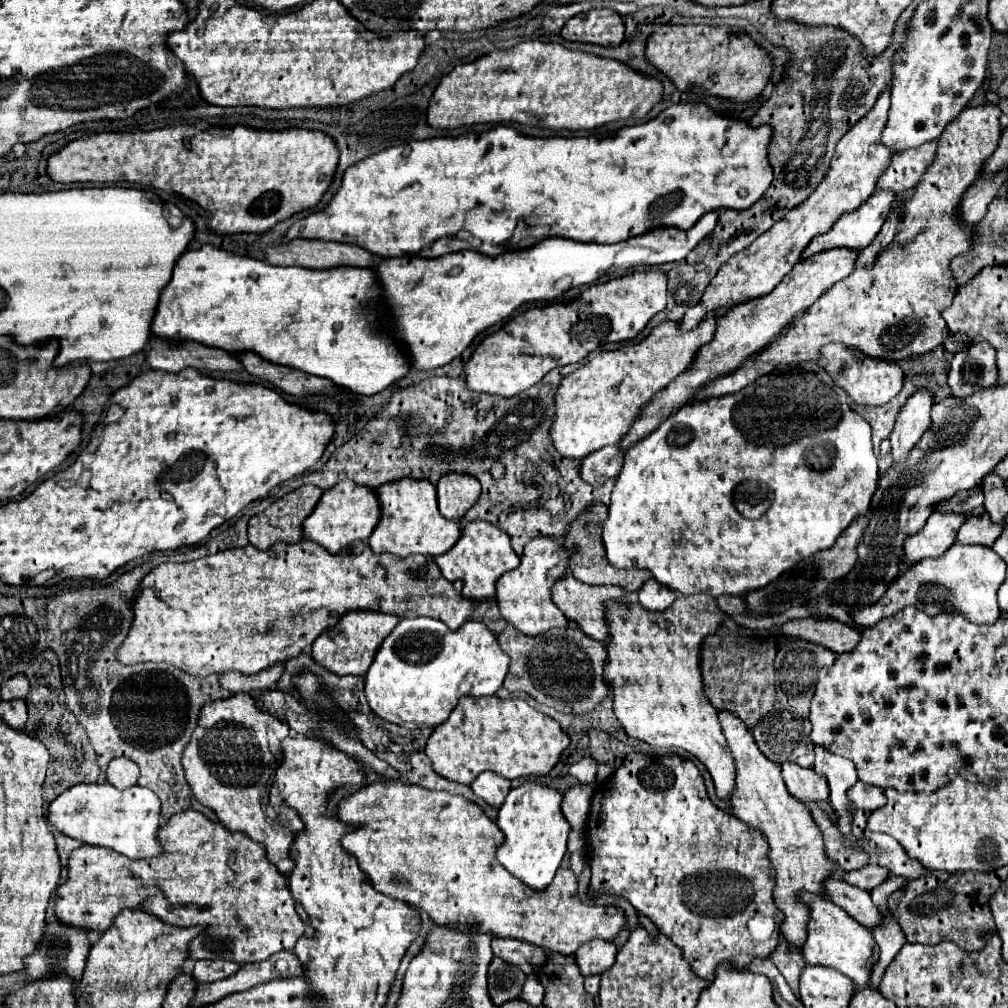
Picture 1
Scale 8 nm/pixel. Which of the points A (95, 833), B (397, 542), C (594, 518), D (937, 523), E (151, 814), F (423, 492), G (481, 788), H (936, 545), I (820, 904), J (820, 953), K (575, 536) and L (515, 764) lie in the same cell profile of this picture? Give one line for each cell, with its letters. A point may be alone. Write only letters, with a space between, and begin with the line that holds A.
A E
B F
C K
D H
G
I J
L

